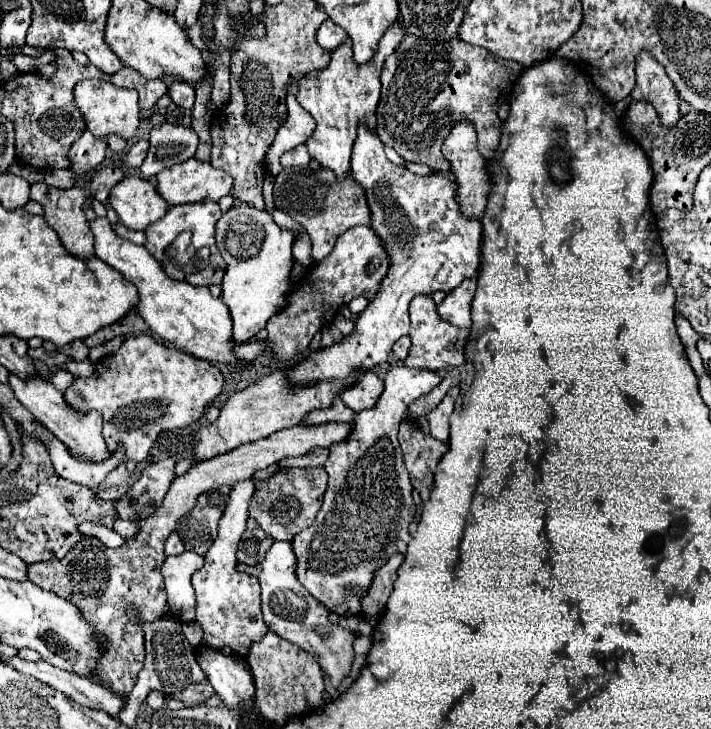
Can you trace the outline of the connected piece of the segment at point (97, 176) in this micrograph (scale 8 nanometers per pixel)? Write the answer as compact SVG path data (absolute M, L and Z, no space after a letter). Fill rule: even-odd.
M102 167L100 171L94 173L94 177L90 181L92 197L98 199L100 203L106 203L112 187L116 183L120 183L122 179L124 179L124 171L120 167Z

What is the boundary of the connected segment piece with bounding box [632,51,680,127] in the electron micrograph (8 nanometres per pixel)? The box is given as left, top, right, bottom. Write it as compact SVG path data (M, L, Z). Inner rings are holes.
M648 51L636 55L636 81L638 83L632 91L632 99L652 103L662 123L666 127L674 127L680 119L678 91L664 67Z

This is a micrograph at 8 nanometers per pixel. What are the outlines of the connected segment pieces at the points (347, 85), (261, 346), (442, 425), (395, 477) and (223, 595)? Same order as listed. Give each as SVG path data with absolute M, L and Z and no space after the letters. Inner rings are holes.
M394 23L392 27L388 27L382 39L378 41L378 49L374 57L364 65L358 65L354 61L352 45L346 39L340 47L336 47L330 53L328 67L312 75L306 75L304 79L298 81L300 91L296 99L316 121L316 129L312 137L306 141L306 147L322 167L336 171L338 179L342 179L350 171L350 153L356 139L356 125L362 121L372 131L376 127L376 105L380 99L380 71L382 71L384 59L398 47L402 37L404 37L404 29L400 23Z
M254 339L254 341L238 345L236 347L236 357L242 357L246 361L254 361L254 359L258 359L264 353L264 349L266 349L266 341Z
M444 397L444 401L428 415L430 435L438 441L448 441L448 417L454 411L454 397Z
M406 365L392 367L384 379L384 391L378 403L372 409L356 415L354 429L348 441L340 443L338 447L330 447L330 455L324 463L324 469L328 471L330 479L328 489L324 493L322 509L316 521L300 535L296 535L296 539L292 541L292 549L298 561L296 567L298 581L310 591L312 597L316 597L336 615L344 617L358 615L362 609L360 599L368 591L374 573L392 555L406 553L406 547L412 539L408 533L408 525L414 519L416 505L412 499L412 483L402 461L402 449L398 445L398 427L406 415L408 405L420 395L432 391L438 383L440 383L438 373L432 373L430 369L408 369Z
M242 481L232 485L230 501L224 509L222 519L218 521L218 537L206 553L206 565L194 573L192 585L196 589L196 621L204 629L202 645L212 645L216 649L230 647L236 657L246 657L250 647L258 643L268 627L260 611L260 585L256 577L236 571L236 547L246 529L248 505L254 493L254 481Z

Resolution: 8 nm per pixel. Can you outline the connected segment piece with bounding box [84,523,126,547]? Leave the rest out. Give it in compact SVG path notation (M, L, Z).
M84 523L84 531L86 533L94 533L104 543L104 547L118 547L120 543L126 541L116 531L108 531L106 527L92 527L92 523Z

